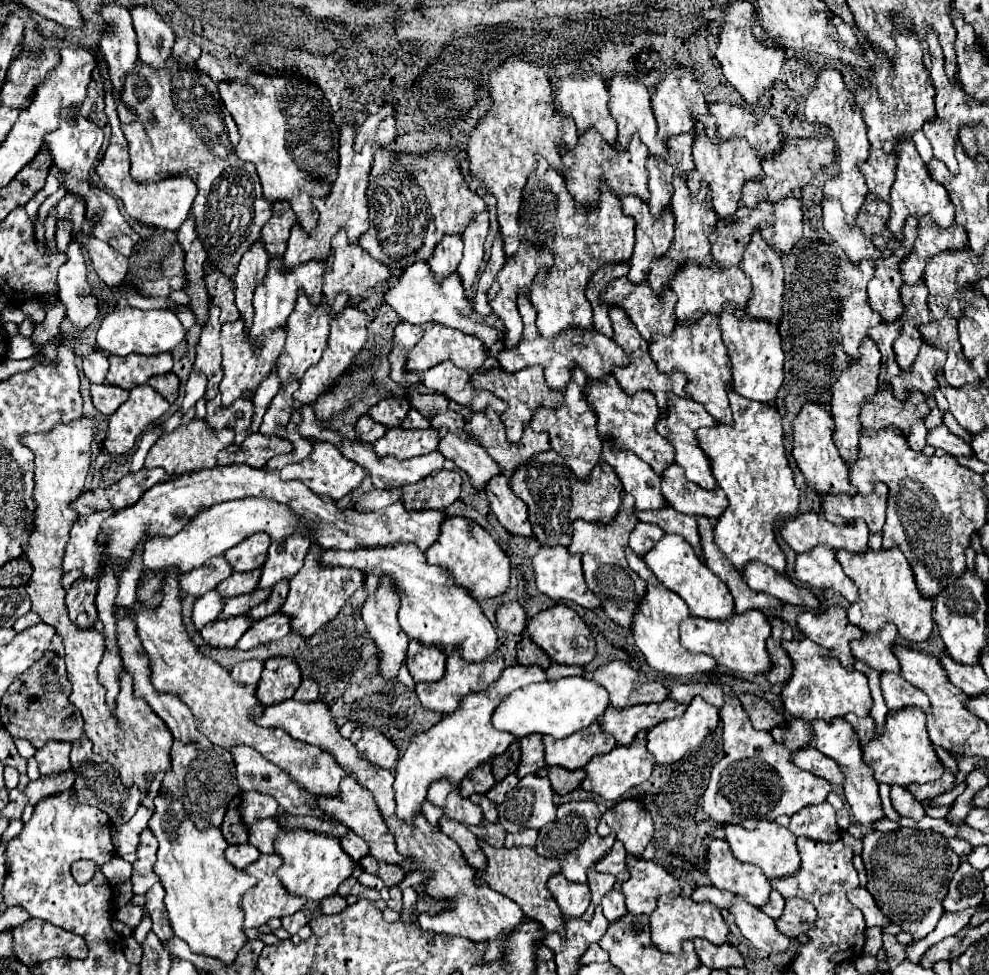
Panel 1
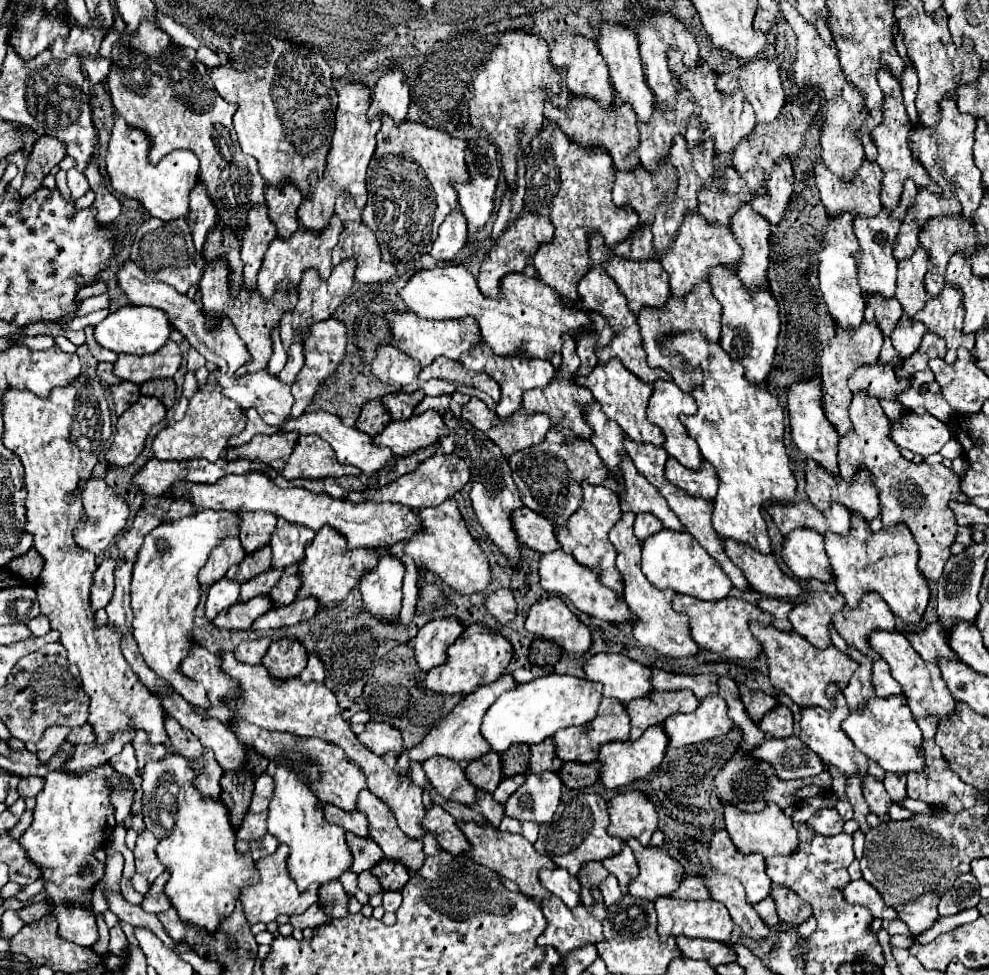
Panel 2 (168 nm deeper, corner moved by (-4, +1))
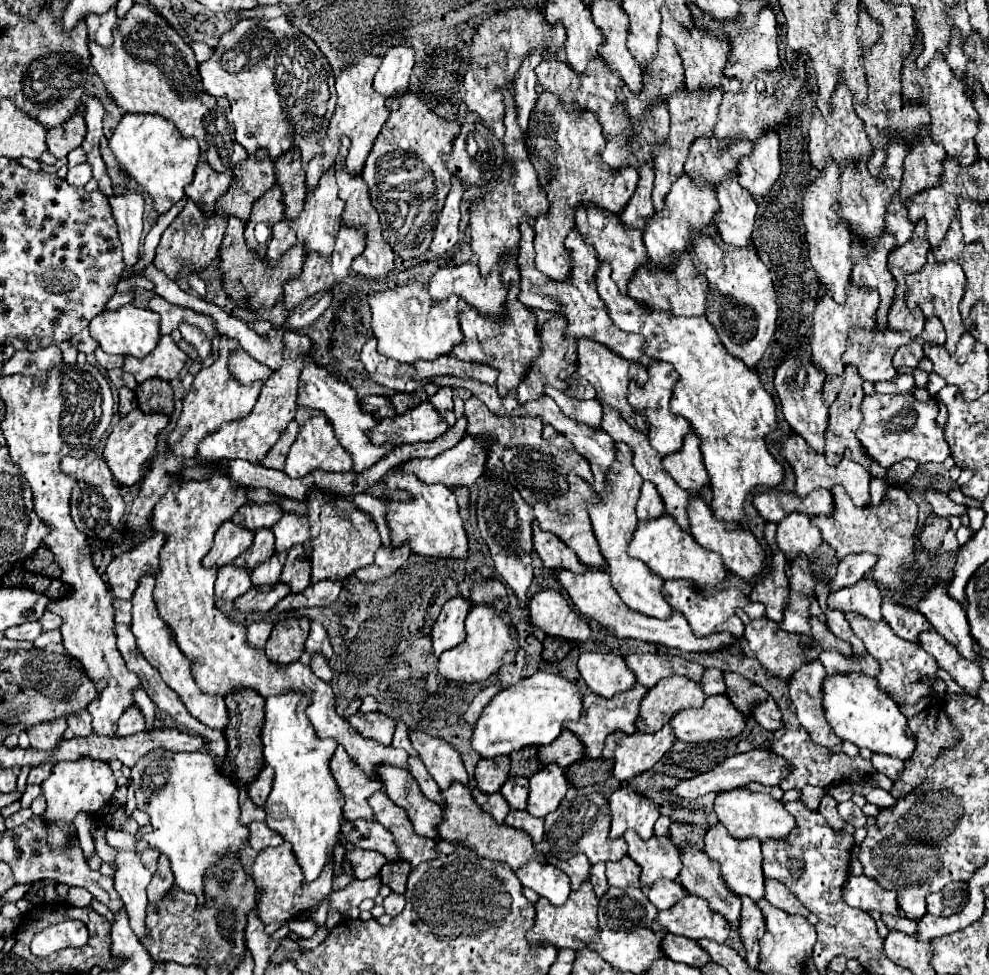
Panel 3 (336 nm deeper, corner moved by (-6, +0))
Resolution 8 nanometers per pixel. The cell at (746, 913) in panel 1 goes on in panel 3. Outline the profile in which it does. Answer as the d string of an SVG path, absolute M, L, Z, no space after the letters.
M684 849L682 863L684 867L678 877L678 881L682 881L682 887L686 887L688 893L706 899L710 903L710 909L722 913L728 923L738 923L742 901L738 895L734 895L734 891L726 887L718 863L696 849Z

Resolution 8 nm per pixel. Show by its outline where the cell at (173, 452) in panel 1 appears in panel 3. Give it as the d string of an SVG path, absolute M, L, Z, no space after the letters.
M226 343L220 345L220 359L212 367L202 367L202 371L194 377L194 385L184 397L184 409L180 419L176 421L176 427L172 433L168 433L166 443L168 451L172 451L176 457L182 459L194 459L198 455L198 443L218 431L222 423L244 419L254 409L254 403L260 395L258 387L238 387L230 375L226 375L226 355L230 355L230 347Z

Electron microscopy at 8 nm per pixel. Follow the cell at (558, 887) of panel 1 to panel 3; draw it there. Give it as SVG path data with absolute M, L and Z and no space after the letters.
M534 861L522 867L522 871L516 871L516 877L524 887L530 887L554 905L564 905L572 893L570 877L554 865L542 865Z

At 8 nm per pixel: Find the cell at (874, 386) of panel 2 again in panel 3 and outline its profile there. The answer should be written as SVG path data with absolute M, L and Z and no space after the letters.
M852 331L850 345L842 355L842 361L844 365L854 365L864 381L894 381L898 371L892 367L892 357L902 345L908 345L910 341L911 336L906 335L906 331Z

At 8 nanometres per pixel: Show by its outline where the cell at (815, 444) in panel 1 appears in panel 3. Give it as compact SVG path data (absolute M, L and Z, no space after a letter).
M786 359L776 369L774 389L782 403L784 419L790 423L792 431L800 435L818 455L824 455L826 449L826 429L828 429L828 407L822 399L822 383L824 375L812 365L812 361L804 359Z

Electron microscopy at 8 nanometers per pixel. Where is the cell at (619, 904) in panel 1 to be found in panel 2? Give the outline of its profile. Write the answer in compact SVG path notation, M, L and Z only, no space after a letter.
M610 874L610 876L608 876L608 878L598 886L598 890L602 892L602 898L604 898L604 904L606 904L606 906L618 902L618 898L622 896L620 886L618 886L616 878L612 878L612 874Z

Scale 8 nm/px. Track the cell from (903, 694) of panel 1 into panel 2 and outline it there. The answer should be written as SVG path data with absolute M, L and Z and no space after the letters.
M874 660L872 664L872 686L876 696L880 698L888 698L902 692L900 684L890 674L890 666L884 660Z

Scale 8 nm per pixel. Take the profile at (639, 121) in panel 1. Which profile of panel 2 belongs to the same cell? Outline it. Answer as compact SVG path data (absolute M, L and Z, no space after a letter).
M606 20L606 24L602 24L602 28L600 28L598 48L608 64L608 70L610 70L610 84L616 92L614 102L616 104L630 102L642 122L650 120L652 110L654 110L654 98L652 98L652 90L648 90L648 84L644 82L644 70L642 70L640 54L638 54L638 38L636 38L634 30L630 30L624 24Z

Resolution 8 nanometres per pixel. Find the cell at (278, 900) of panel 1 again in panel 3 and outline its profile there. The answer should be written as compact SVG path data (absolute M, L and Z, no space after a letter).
M284 841L278 847L264 849L256 857L256 861L252 865L252 879L256 883L258 893L262 893L262 895L258 895L260 897L258 899L260 921L264 925L274 923L274 921L284 923L284 921L294 919L298 913L318 905L326 895L330 895L330 891L332 891L332 863L330 863L330 867L326 867L326 871L322 871L322 875L316 881L304 883L304 875L300 871L300 865L298 865L294 853L292 853L292 847L290 847L290 843Z

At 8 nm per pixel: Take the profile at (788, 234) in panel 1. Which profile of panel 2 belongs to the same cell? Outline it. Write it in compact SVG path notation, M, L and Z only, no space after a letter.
M780 160L772 168L768 176L768 186L764 194L756 194L752 198L752 208L762 214L770 224L778 224L788 210L790 196L792 196L792 184L794 184L794 174L792 174L792 164L790 160Z

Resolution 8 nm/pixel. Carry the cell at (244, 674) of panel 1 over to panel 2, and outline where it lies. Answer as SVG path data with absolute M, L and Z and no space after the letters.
M256 638L256 640L246 640L242 642L234 654L240 662L246 662L246 664L260 664L262 662L262 656L266 654L268 646L270 646L270 638Z

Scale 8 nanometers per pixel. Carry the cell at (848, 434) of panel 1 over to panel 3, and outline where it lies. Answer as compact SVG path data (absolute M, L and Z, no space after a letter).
M850 285L850 299L846 299L844 305L836 305L830 295L826 293L818 305L816 305L816 313L814 313L814 331L810 337L810 345L812 345L812 363L818 371L826 373L826 381L824 381L824 401L828 405L834 403L834 399L838 397L840 389L842 389L842 381L844 381L844 363L842 363L842 353L848 347L848 333L852 329L864 329L864 331L876 331L876 313L880 307L880 299L876 291L858 291L858 287Z

